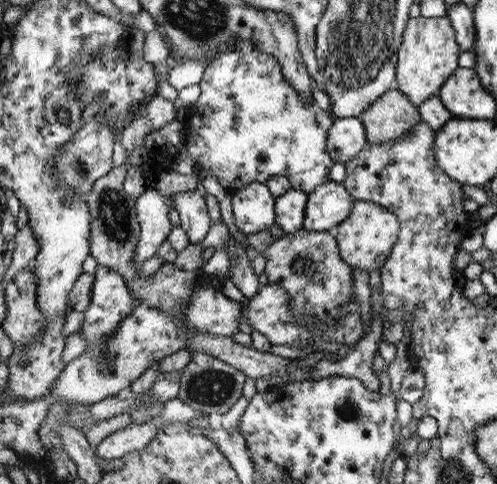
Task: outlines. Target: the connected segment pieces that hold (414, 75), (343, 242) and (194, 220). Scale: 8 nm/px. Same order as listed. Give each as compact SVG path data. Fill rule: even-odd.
M449 17L410 19L404 38L397 48L395 75L397 89L403 92L412 104L418 106L438 96L445 80L457 70L461 45L457 43L455 28Z
M357 201L352 214L334 228L341 256L356 269L367 272L381 269L392 254L399 236L400 222L396 214L370 201Z
M197 190L174 194L174 209L180 215L181 228L186 232L190 244L202 242L213 224L202 194L198 194Z

